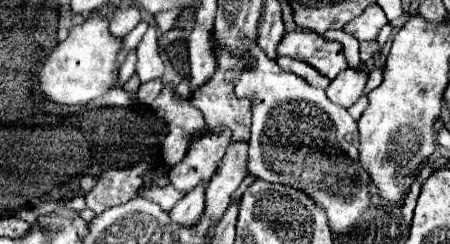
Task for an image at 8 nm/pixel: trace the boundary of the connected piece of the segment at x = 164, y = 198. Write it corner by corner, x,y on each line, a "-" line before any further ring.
172,184
167,187
154,187
149,190
143,190
141,196
158,203
165,211
170,211
172,207
184,196

